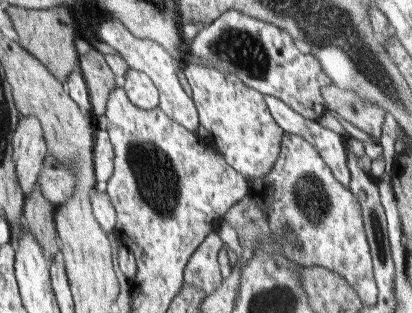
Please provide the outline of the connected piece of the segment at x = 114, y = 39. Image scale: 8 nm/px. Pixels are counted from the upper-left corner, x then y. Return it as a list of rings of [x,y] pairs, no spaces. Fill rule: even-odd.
[[[114,18],[101,22],[97,28],[97,34],[105,44],[113,46],[124,57],[130,68],[145,72],[153,80],[153,83],[159,90],[158,109],[162,109],[168,117],[180,123],[185,129],[192,131],[192,133],[198,132],[200,124],[195,103],[192,97],[188,96],[182,88],[180,79],[176,75],[174,59],[172,59],[172,55],[162,45],[159,45],[152,39],[140,39],[136,37],[132,31],[126,28],[124,23]]]

